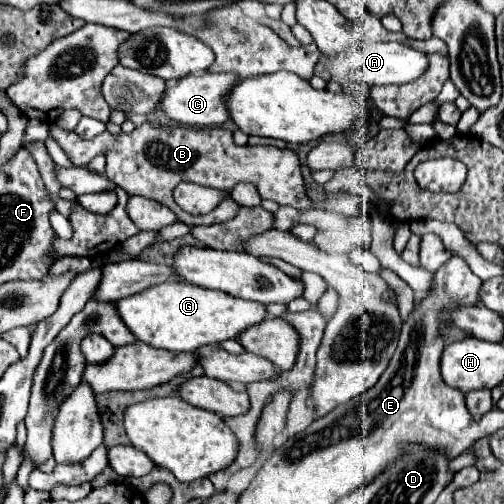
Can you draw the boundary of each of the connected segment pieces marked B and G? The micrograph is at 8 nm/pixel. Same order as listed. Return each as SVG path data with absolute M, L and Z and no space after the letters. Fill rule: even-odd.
M141 124L131 134L113 136L103 132L93 140L81 140L75 132L67 132L59 126L51 126L51 138L59 142L65 154L75 166L85 166L99 152L107 152L107 178L121 186L129 196L139 194L167 204L181 222L193 224L217 224L227 222L239 210L239 204L231 198L231 190L239 182L251 182L263 200L275 200L281 206L293 206L297 210L311 210L313 202L305 194L301 160L291 148L275 146L237 146L233 142L231 130L225 128L181 128L181 126L161 126L161 124ZM179 182L193 182L209 188L217 188L227 196L209 214L193 216L177 206L173 200L173 190Z
M179 280L155 284L139 294L121 298L115 302L115 308L137 340L171 352L195 352L199 346L235 338L247 326L257 324L267 316L265 306L259 302L235 298L221 290L207 290Z

